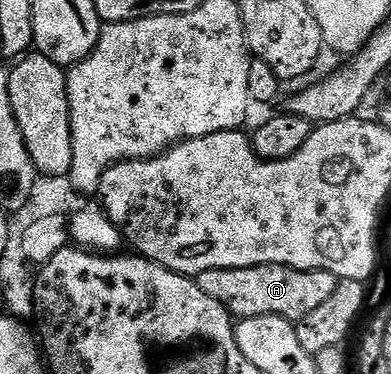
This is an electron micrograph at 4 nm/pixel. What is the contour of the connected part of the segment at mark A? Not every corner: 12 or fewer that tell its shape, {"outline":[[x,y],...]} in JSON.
{"outline":[[288,266],[213,268],[201,292],[232,319],[297,323],[341,279]]}

